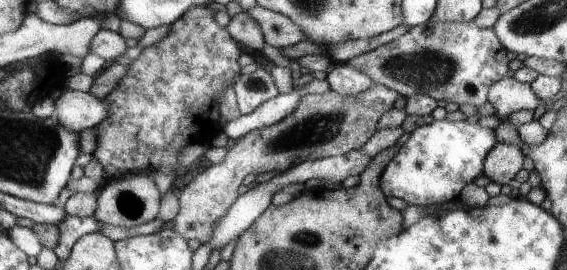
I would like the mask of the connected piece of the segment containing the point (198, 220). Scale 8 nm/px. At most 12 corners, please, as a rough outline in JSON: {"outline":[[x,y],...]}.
{"outline":[[302,95],[178,196],[172,228],[206,243],[248,174],[359,149],[399,97]]}

